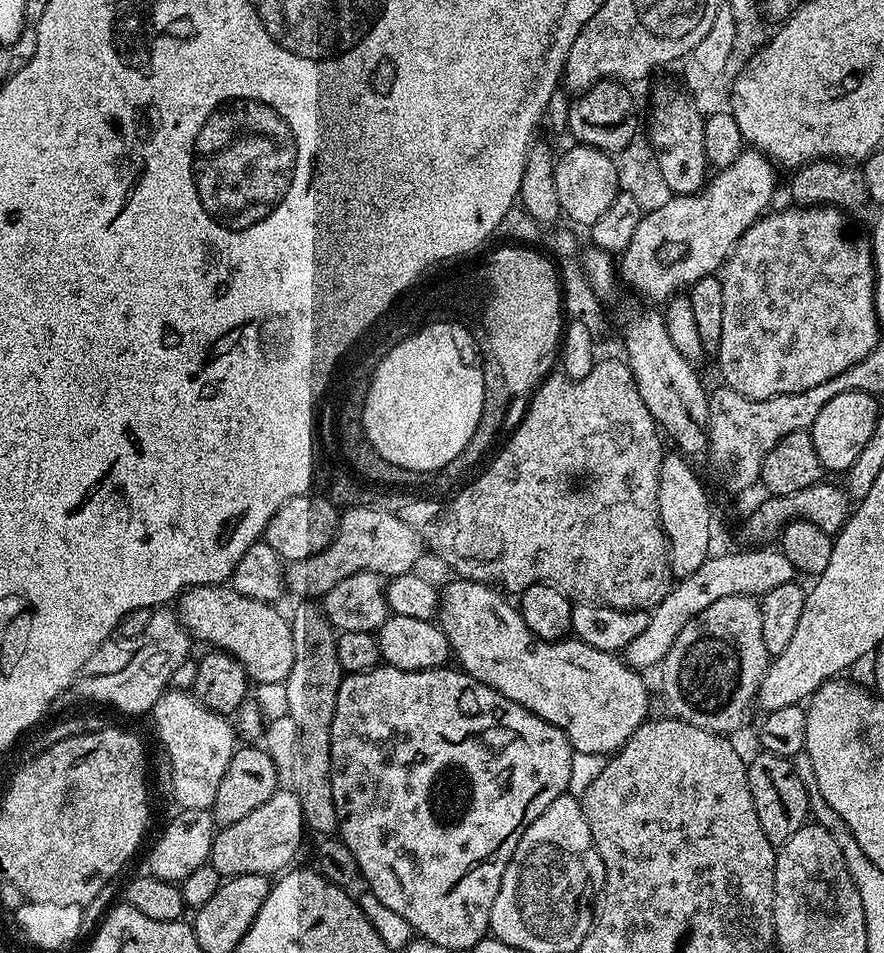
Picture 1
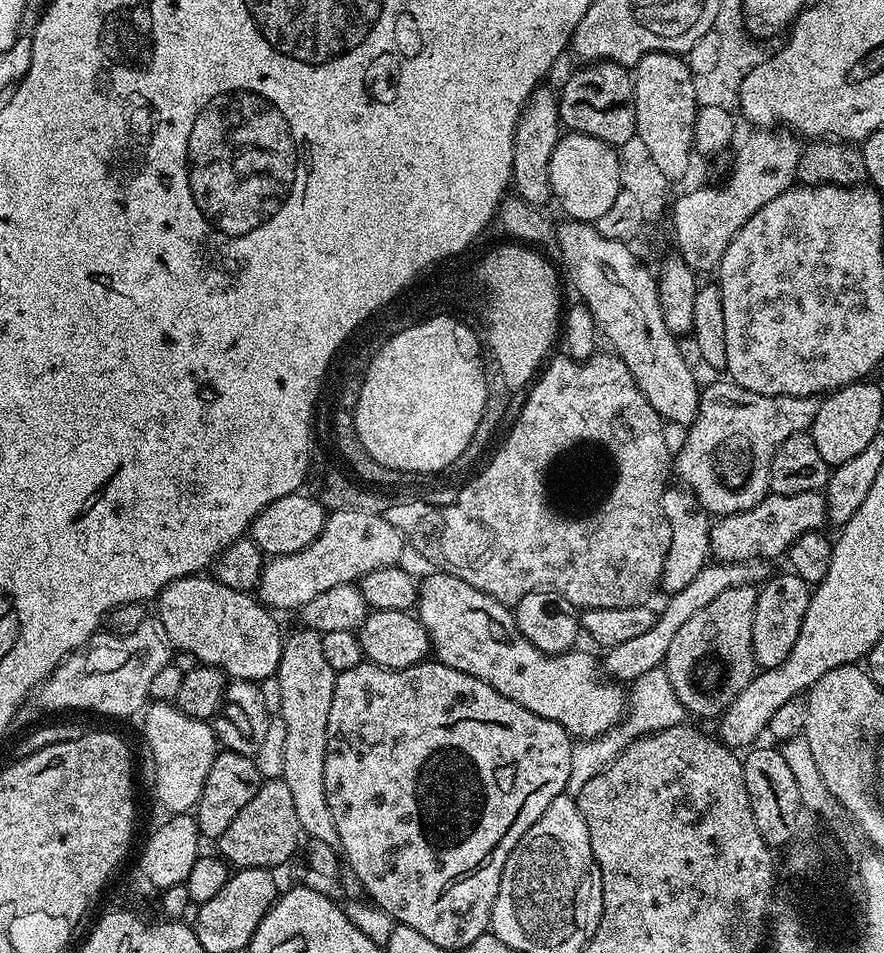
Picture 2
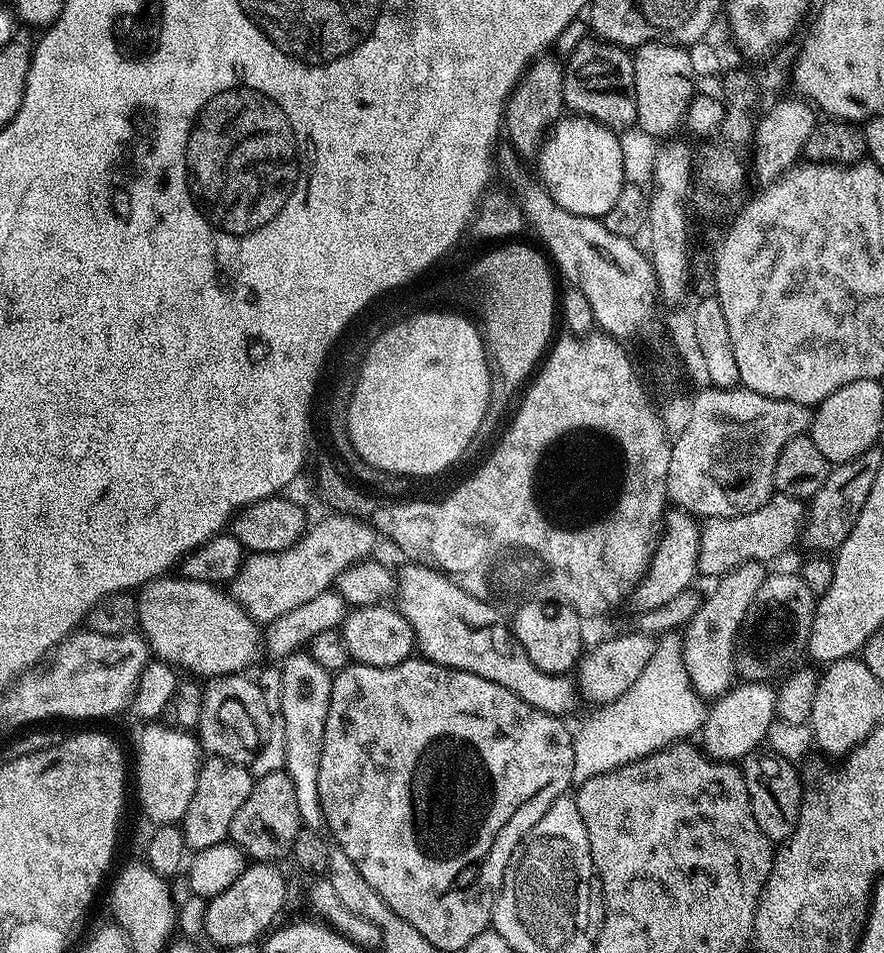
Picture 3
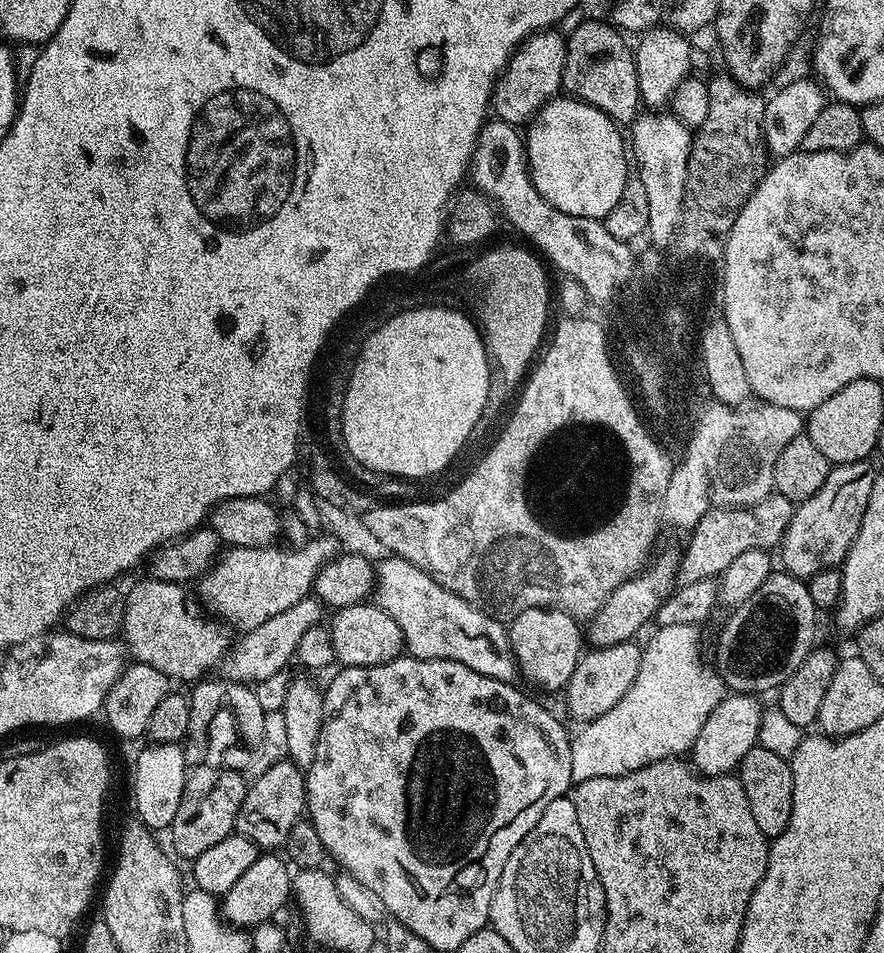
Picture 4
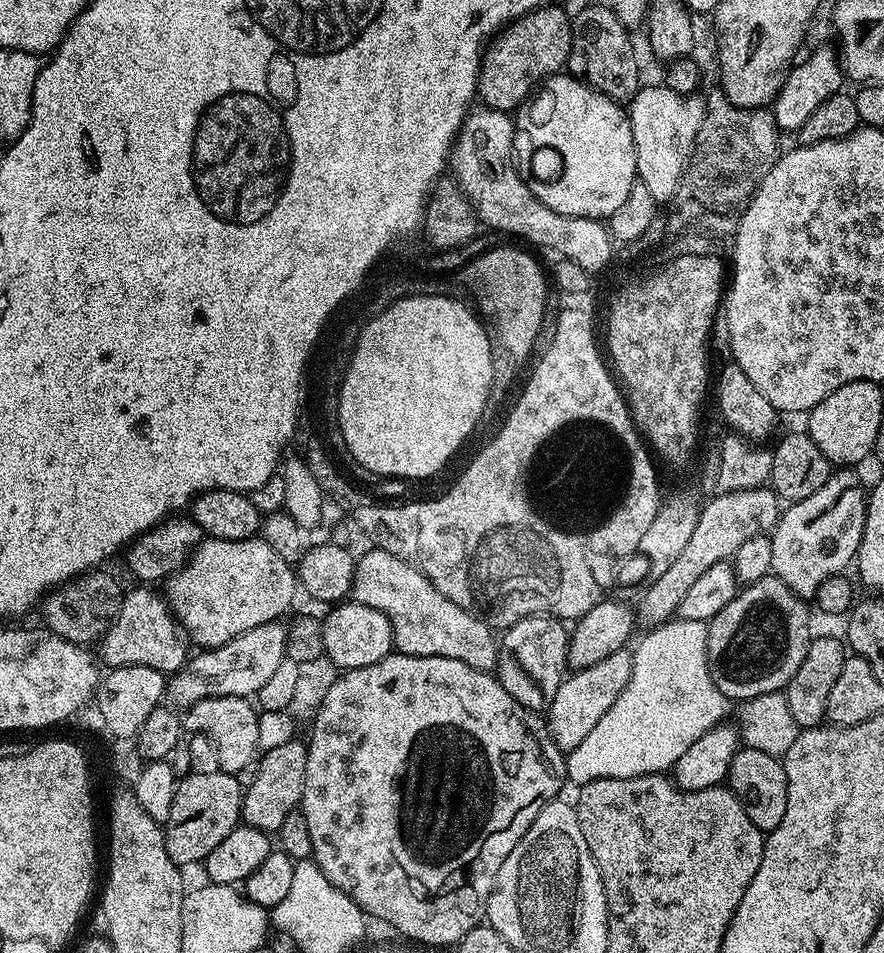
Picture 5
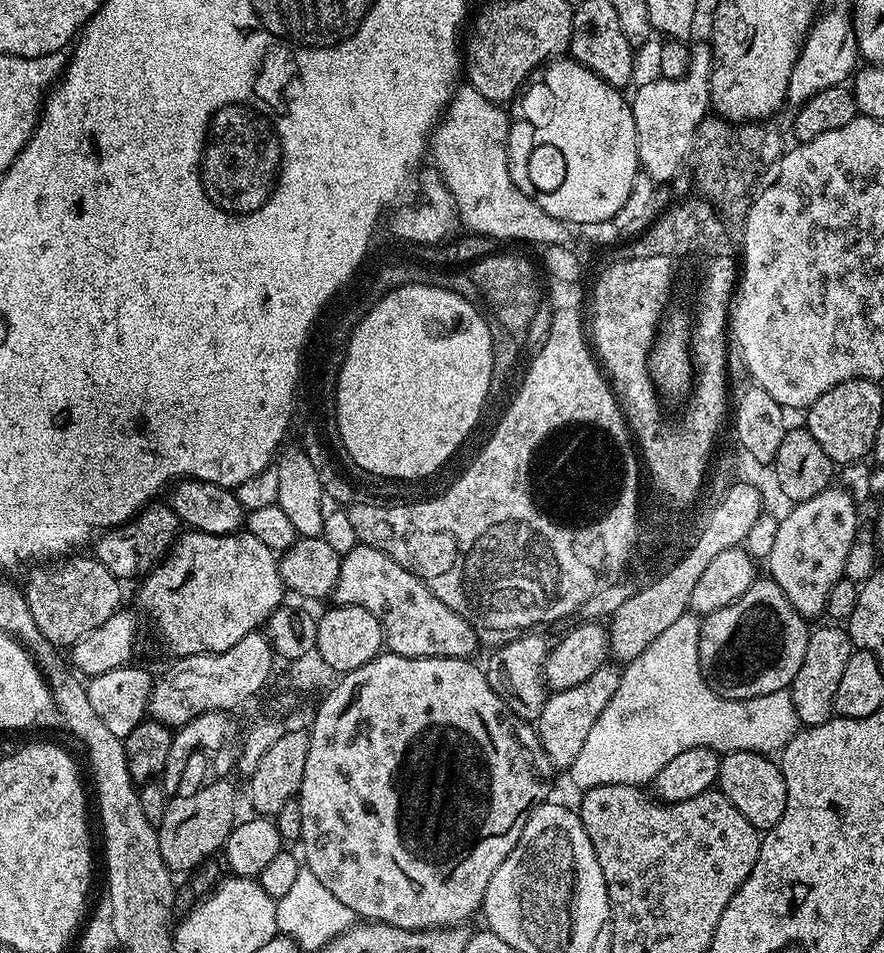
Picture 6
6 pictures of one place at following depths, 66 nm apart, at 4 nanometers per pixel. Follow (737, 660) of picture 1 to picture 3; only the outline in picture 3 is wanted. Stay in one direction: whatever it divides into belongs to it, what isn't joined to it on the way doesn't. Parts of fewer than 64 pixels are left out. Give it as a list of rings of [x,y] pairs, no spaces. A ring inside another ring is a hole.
[[[761,561],[742,562],[734,570],[715,581],[716,589],[703,597],[698,614],[683,629],[682,651],[686,674],[692,683],[692,689],[699,696],[715,698],[724,695],[733,687],[736,675],[736,641],[746,614],[762,590],[762,582],[770,575],[769,569]]]

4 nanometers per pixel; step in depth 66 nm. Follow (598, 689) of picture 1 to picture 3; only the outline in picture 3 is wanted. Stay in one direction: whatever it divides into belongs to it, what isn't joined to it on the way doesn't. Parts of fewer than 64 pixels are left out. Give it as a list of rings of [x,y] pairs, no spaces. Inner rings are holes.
[[[413,562],[404,565],[406,565],[405,568],[399,569],[396,577],[394,604],[406,618],[406,622],[410,622],[416,635],[419,655],[423,659],[447,668],[457,668],[466,670],[470,674],[478,674],[478,678],[486,678],[490,682],[498,682],[498,686],[506,686],[506,690],[518,694],[522,702],[557,718],[567,717],[567,712],[575,710],[576,700],[578,701],[578,689],[575,683],[567,675],[555,676],[546,670],[538,670],[538,666],[530,662],[526,650],[522,650],[522,646],[516,641],[509,621],[500,613],[503,611],[497,605],[487,604],[466,594],[462,586],[455,584],[451,576],[444,575],[438,568]]]

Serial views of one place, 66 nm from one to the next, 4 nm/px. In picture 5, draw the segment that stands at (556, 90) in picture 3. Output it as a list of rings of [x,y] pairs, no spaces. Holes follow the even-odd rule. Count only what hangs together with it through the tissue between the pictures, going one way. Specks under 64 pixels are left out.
[[[563,7],[535,8],[527,16],[519,16],[508,27],[500,29],[484,49],[480,61],[480,77],[476,80],[478,96],[483,107],[502,110],[509,114],[515,113],[515,108],[531,94],[535,84],[543,85],[549,76],[557,75],[567,65],[571,52],[572,21],[565,14]]]

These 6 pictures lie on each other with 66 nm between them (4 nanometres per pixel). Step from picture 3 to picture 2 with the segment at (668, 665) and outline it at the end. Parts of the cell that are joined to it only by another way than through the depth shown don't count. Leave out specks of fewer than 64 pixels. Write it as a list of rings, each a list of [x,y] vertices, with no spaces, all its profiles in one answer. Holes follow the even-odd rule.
[[[663,667],[650,670],[642,674],[638,679],[631,681],[630,693],[626,698],[626,711],[624,719],[615,724],[606,734],[596,736],[593,740],[581,739],[573,743],[572,757],[570,758],[570,778],[568,779],[567,791],[575,794],[594,778],[610,762],[614,762],[628,744],[632,744],[639,736],[646,736],[649,732],[666,730],[670,726],[678,726],[685,723],[686,713],[678,694],[674,692],[674,686],[670,684],[668,673]]]

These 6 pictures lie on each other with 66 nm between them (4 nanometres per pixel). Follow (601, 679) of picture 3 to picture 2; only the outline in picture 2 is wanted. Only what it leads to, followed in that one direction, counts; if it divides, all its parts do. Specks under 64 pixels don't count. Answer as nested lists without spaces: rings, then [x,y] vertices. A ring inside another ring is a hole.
[[[751,560],[737,564],[721,564],[719,562],[705,564],[698,574],[698,578],[694,578],[694,582],[690,582],[690,586],[686,586],[686,590],[671,593],[667,597],[668,605],[665,606],[664,612],[662,608],[654,626],[650,630],[646,630],[646,634],[635,637],[630,642],[622,642],[622,646],[607,649],[605,656],[608,657],[603,657],[602,660],[605,673],[617,682],[631,682],[642,674],[661,667],[670,650],[670,642],[674,642],[674,634],[678,634],[678,630],[682,630],[682,626],[686,626],[686,622],[690,622],[690,618],[694,618],[694,614],[698,610],[702,610],[710,602],[714,602],[714,598],[718,598],[718,594],[730,590],[734,586],[759,585],[769,579],[768,568],[769,565],[763,560]]]

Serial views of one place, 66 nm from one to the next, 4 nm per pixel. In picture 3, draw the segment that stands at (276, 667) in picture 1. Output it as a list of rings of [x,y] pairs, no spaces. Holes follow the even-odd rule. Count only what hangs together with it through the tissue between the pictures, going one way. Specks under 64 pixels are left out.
[[[165,574],[139,589],[136,623],[148,642],[149,653],[177,670],[185,668],[196,678],[247,673],[247,668],[262,656],[262,628],[222,589],[215,584],[185,580],[179,574]]]

